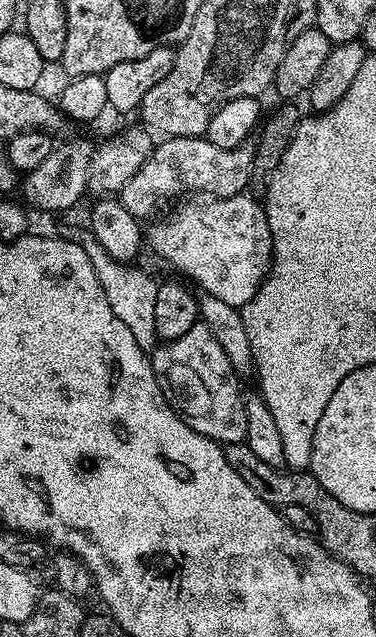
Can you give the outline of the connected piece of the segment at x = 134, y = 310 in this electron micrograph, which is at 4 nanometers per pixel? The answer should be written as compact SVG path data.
M82 227L73 233L73 240L82 247L85 255L89 255L89 259L97 271L97 279L105 291L105 299L109 299L109 307L113 307L113 315L117 315L117 319L121 319L121 323L125 323L125 327L129 327L133 339L137 339L137 343L144 351L154 350L159 341L155 309L157 308L157 291L160 282L154 281L149 274L142 273L139 269L131 269L135 267L130 267L121 261L114 261L86 228Z

